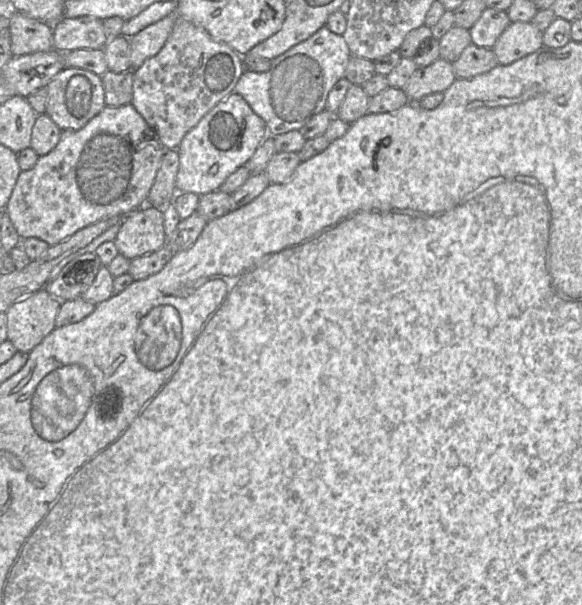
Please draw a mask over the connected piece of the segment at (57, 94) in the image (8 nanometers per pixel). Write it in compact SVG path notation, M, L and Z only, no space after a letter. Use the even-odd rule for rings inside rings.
M64 68L47 85L45 113L62 130L79 130L95 117L105 105L101 76L81 68Z

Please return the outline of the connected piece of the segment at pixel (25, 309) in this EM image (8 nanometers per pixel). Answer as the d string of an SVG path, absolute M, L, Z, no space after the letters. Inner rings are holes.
M45 288L13 303L6 311L7 339L17 351L30 352L56 328L55 320L60 306L61 301Z

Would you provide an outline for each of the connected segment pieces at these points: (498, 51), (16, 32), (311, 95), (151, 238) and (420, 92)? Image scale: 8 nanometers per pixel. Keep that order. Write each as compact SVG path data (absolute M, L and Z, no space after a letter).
M511 22L492 50L500 65L509 65L543 45L543 32L531 22Z
M18 11L10 12L10 36L13 56L54 48L52 25Z
M324 25L305 41L272 59L268 71L261 73L245 70L234 88L234 93L241 95L251 109L264 120L267 125L268 136L299 130L313 116L326 109L328 94L338 80L345 78L346 66L351 56L343 36L333 33Z
M144 205L134 210L120 220L120 229L114 240L120 255L129 260L151 254L167 243L164 231L163 208Z
M438 58L428 66L419 67L403 90L409 103L418 103L427 95L445 92L456 79L452 63Z

